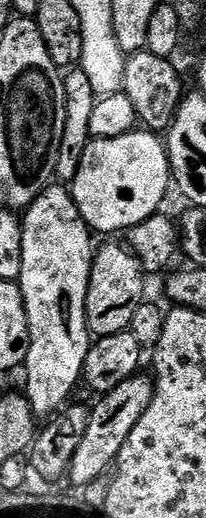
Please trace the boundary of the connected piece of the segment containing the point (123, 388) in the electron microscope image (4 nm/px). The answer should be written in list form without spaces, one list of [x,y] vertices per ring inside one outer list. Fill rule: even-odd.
[[[136,375],[125,379],[118,387],[113,387],[113,391],[102,394],[99,401],[91,409],[89,427],[85,427],[85,439],[81,439],[81,447],[77,447],[77,453],[73,455],[73,461],[69,468],[69,481],[78,487],[87,486],[97,479],[109,464],[118,462],[121,447],[125,447],[125,439],[129,439],[129,431],[137,427],[137,419],[145,415],[145,411],[153,395],[155,387],[150,376]]]

